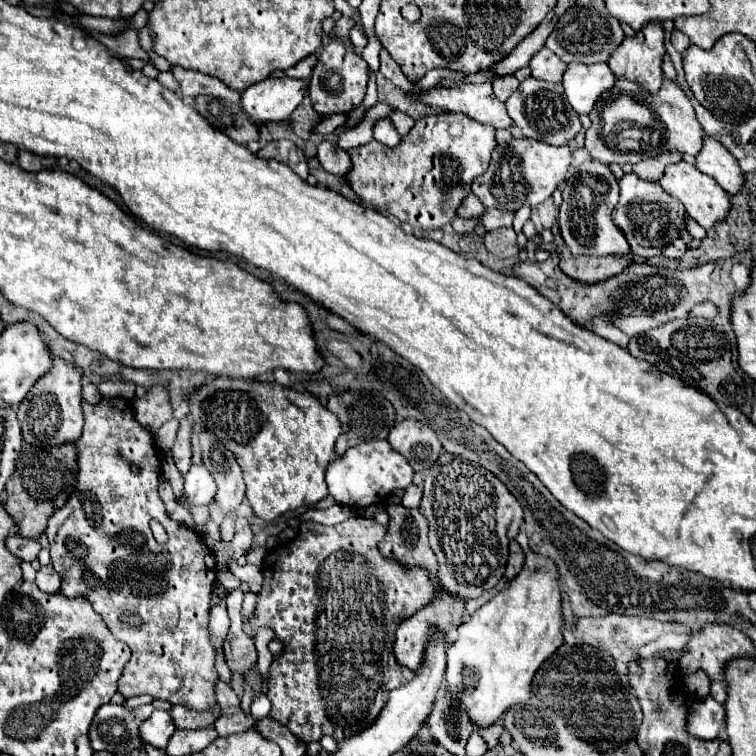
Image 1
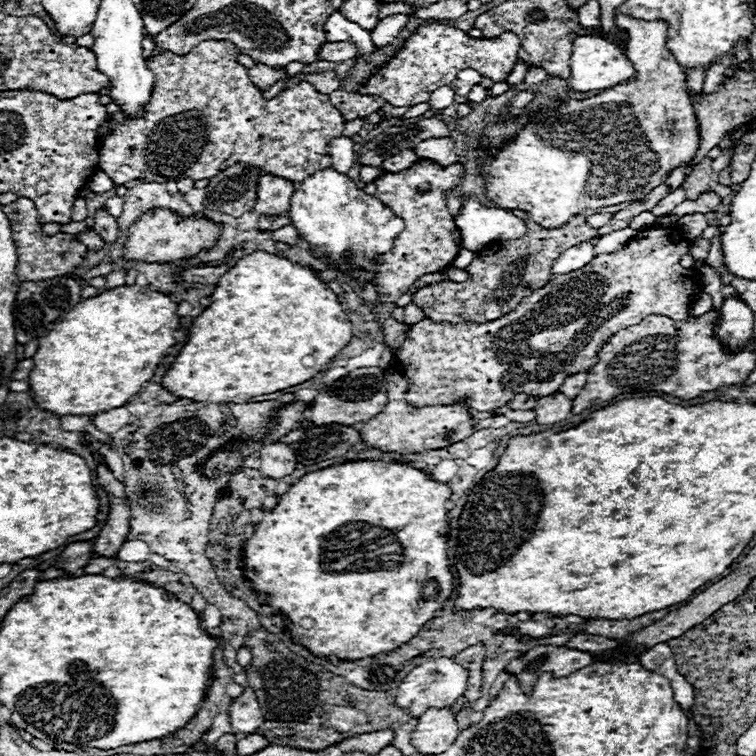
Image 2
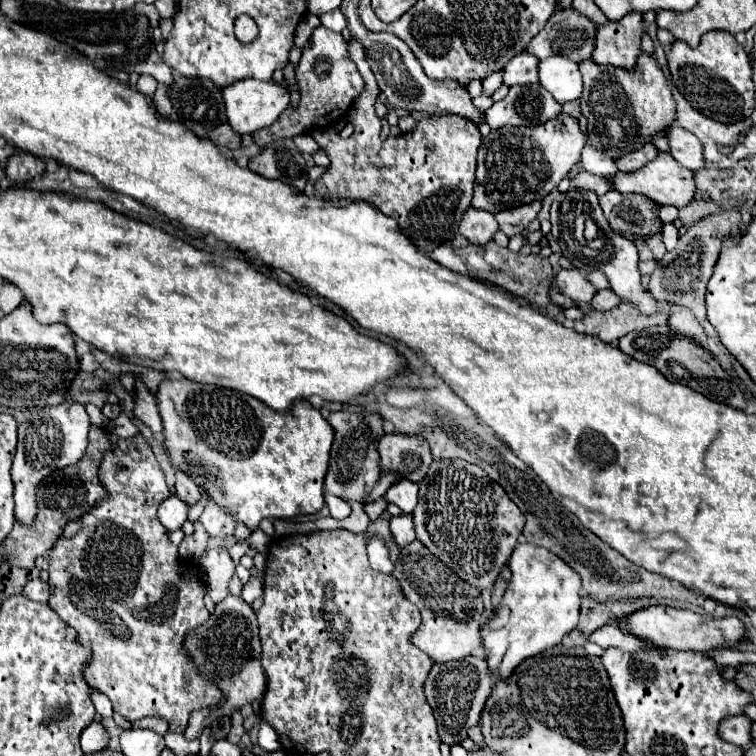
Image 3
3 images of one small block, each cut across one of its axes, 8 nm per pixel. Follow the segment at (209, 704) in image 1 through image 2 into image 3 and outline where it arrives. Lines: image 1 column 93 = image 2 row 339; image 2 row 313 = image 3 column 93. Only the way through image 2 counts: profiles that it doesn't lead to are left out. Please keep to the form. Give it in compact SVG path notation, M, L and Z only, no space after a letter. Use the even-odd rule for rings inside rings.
M142 434L134 438L110 436L118 450L106 454L100 466L100 480L108 494L94 510L84 514L80 520L70 522L62 538L50 550L48 606L58 612L72 630L76 630L78 644L92 652L90 660L82 668L82 676L90 688L110 698L116 714L130 722L146 716L158 716L168 722L168 732L182 734L192 710L214 708L222 698L218 686L200 678L194 670L194 664L182 650L186 632L198 628L210 616L204 606L206 586L198 578L198 572L190 570L190 566L180 560L178 548L168 544L168 532L158 522L156 510L160 500L166 500L170 492L164 482L164 472L156 462L148 442ZM186 570L190 570L190 578L182 580L180 572Z

